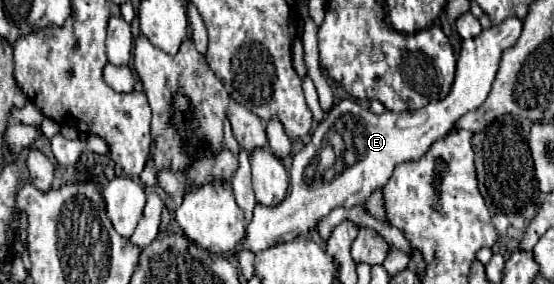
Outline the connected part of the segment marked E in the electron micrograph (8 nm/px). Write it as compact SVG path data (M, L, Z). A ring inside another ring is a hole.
M508 18L498 26L482 30L470 40L464 40L456 64L456 80L452 84L450 94L444 100L426 104L420 110L388 110L378 116L352 98L340 100L324 116L324 122L320 122L320 126L314 130L310 144L294 156L290 168L290 192L284 202L274 208L262 204L254 208L254 216L246 226L246 234L238 250L250 250L256 254L274 244L294 240L294 236L308 236L310 230L316 230L318 222L328 216L334 208L352 208L364 204L374 190L380 190L386 184L398 164L406 160L418 160L436 140L440 140L452 130L452 124L460 116L478 108L488 98L502 52L516 44L520 32L522 20ZM326 140L332 148L332 160L328 156L328 168L318 170L320 152Z

